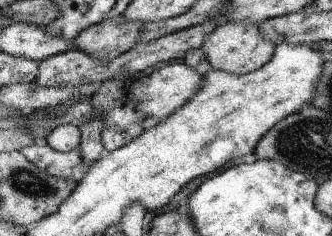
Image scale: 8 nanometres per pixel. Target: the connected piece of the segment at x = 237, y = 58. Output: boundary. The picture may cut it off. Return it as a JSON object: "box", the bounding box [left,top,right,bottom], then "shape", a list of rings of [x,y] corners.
{"box":[200,22,275,76],"shape":[[[230,22],[209,33],[204,38],[203,46],[200,49],[214,70],[241,76],[266,65],[271,60],[275,47],[259,30],[258,25],[248,22]]]}

